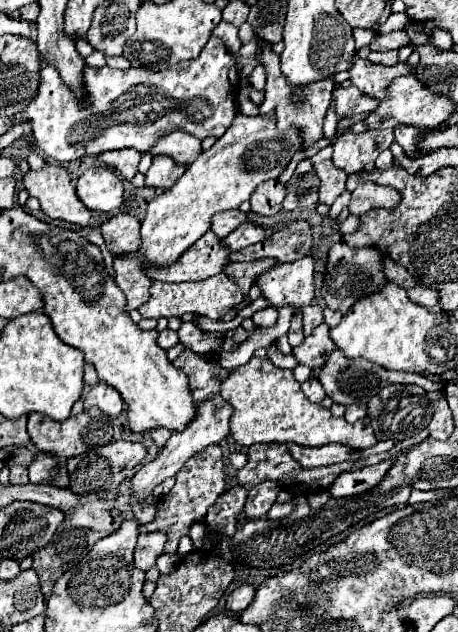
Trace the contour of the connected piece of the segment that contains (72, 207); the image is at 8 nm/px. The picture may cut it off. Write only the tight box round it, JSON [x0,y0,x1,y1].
[22,163,90,227]

